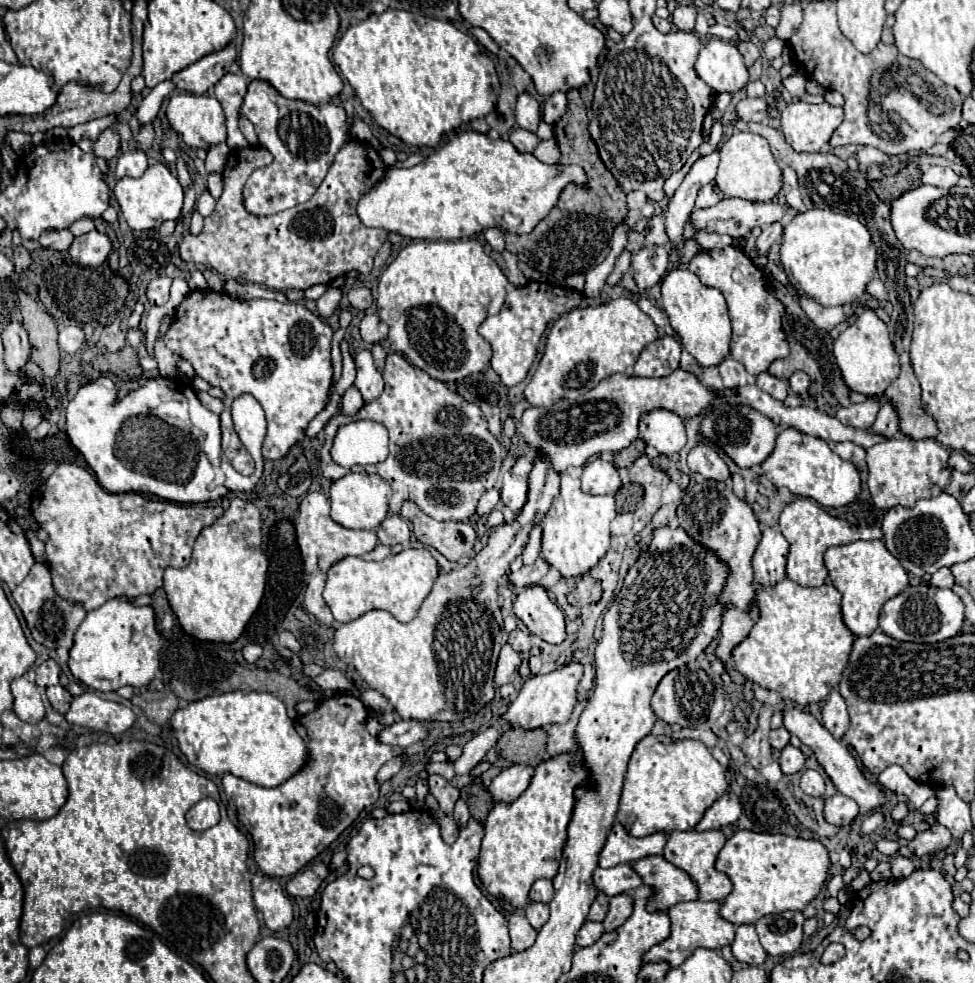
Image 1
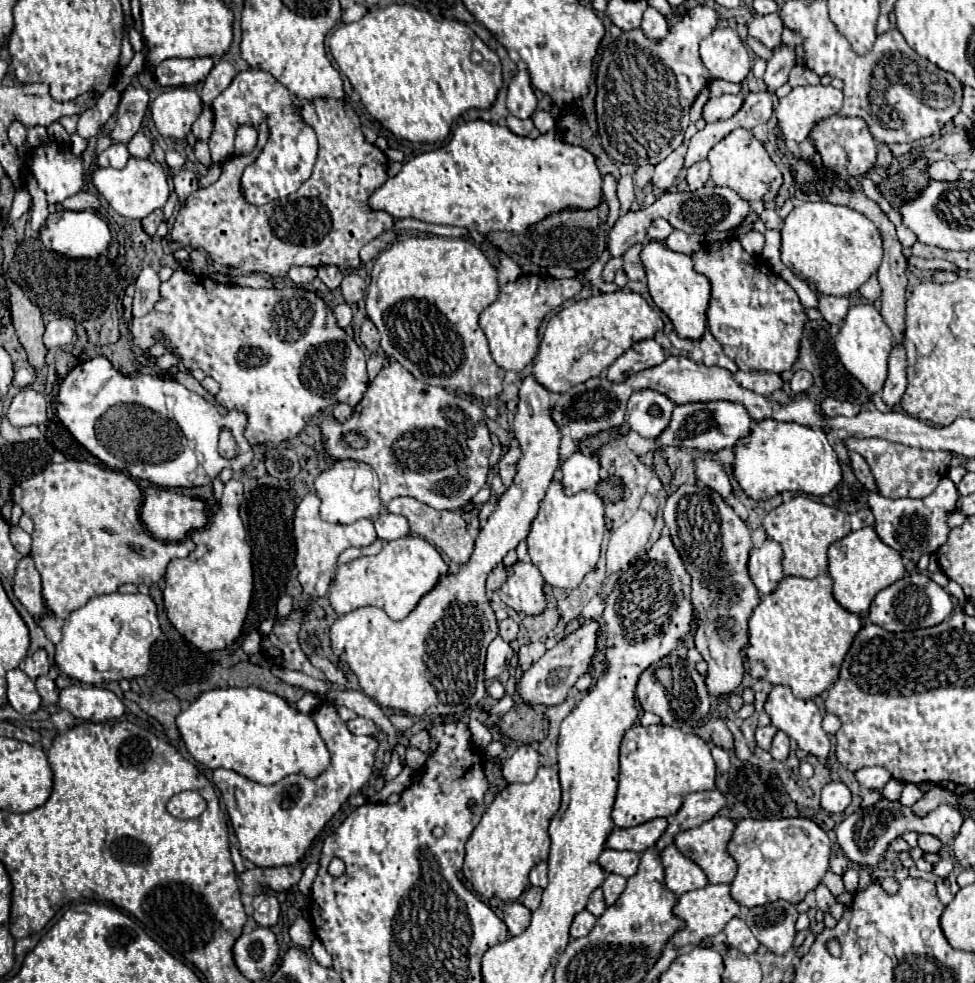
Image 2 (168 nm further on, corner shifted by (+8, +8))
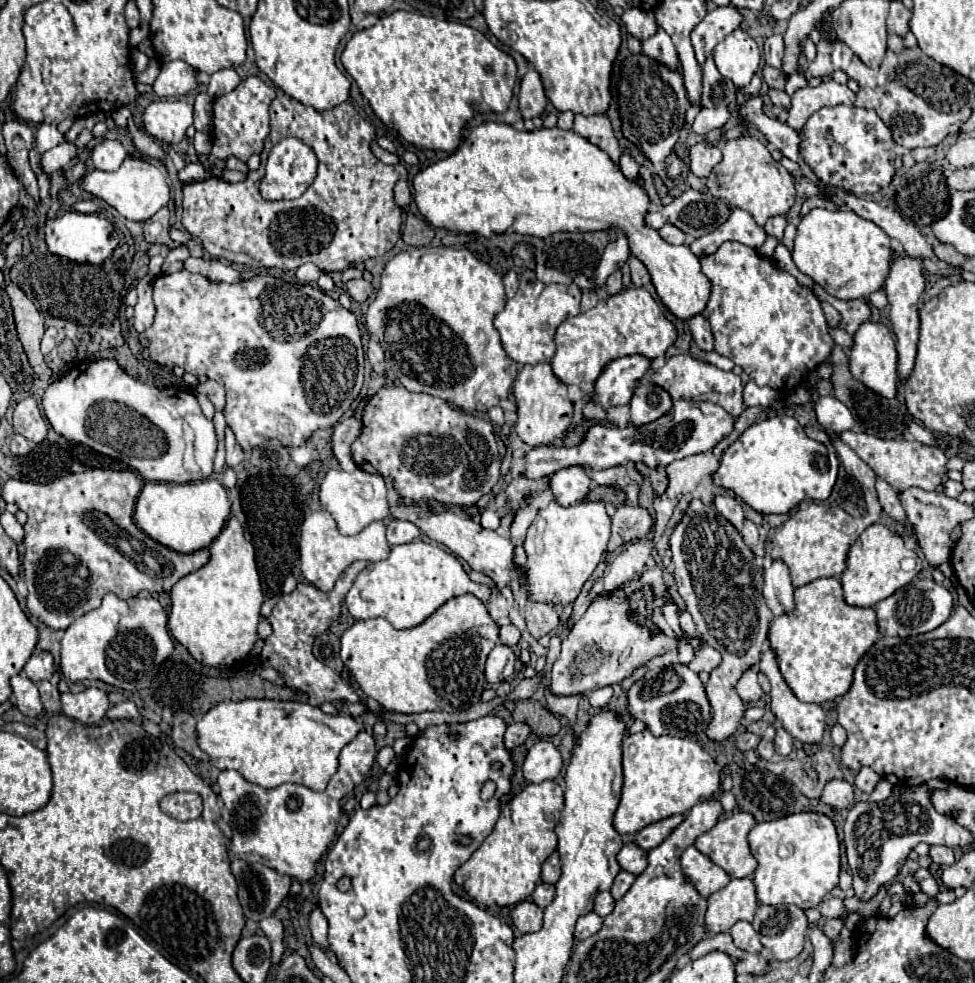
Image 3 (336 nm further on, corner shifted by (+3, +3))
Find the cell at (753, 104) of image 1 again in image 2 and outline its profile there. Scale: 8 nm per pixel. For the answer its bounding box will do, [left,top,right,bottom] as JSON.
[704,94,744,122]

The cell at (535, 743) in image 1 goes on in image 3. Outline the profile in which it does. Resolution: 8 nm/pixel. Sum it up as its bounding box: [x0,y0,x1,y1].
[513,699,561,737]

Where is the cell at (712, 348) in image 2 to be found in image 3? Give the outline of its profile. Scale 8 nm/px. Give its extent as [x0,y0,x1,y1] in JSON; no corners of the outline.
[687,313,713,351]

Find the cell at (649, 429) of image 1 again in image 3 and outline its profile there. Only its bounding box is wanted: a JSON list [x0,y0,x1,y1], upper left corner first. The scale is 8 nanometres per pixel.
[631,379,671,425]

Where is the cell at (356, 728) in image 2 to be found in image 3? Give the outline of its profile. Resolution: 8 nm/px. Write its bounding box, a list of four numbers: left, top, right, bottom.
[197,699,361,791]

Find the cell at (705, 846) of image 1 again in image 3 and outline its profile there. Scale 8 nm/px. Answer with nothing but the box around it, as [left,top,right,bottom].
[695,811,757,877]

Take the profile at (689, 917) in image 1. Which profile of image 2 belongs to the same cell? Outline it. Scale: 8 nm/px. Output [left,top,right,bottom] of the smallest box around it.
[668,884,740,950]

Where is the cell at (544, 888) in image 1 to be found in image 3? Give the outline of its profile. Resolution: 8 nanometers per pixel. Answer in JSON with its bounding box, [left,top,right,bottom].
[543,851,561,883]

